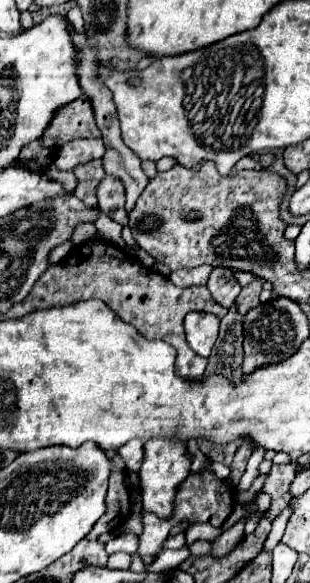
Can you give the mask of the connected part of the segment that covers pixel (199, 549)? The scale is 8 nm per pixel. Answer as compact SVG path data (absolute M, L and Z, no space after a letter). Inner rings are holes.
M196 540L188 548L190 548L192 556L208 556L208 554L212 554L212 544L206 542L206 540Z

